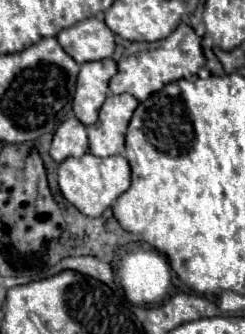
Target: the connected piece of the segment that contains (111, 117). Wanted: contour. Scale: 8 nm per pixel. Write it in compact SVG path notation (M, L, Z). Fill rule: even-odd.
M111 94L99 110L99 120L87 128L89 148L95 156L125 154L125 132L139 100L131 94Z

